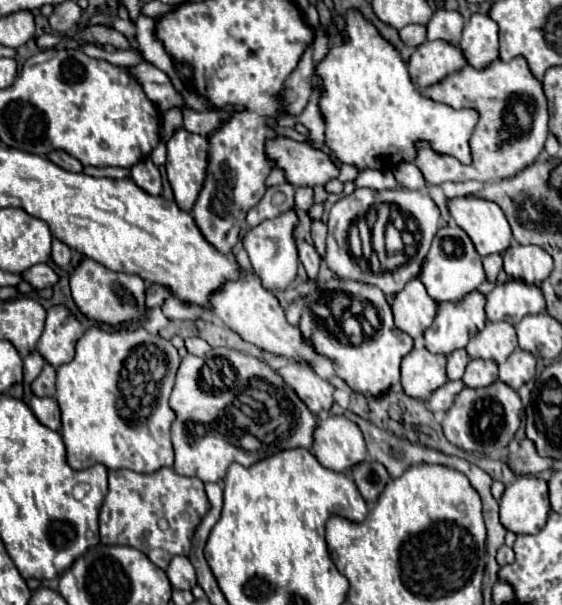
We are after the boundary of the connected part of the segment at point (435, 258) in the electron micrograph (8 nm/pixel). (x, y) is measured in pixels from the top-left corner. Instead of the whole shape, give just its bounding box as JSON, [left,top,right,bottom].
[420,226,486,302]

